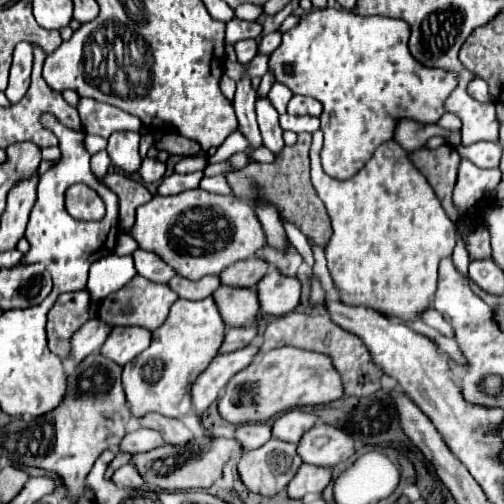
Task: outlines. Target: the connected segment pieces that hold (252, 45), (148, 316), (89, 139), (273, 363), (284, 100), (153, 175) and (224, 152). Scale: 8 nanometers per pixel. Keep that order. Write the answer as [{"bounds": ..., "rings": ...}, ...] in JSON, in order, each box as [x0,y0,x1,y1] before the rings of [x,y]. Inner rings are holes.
[{"bounds":[234,39,258,65],"rings":[[[244,39],[244,41],[238,41],[234,45],[234,49],[236,49],[238,63],[240,65],[248,65],[256,57],[256,53],[258,53],[258,43],[254,39]]]},{"bounds":[98,275,178,331],"rings":[[[136,275],[134,281],[130,281],[120,291],[112,293],[110,297],[106,297],[100,303],[98,317],[112,327],[116,327],[116,325],[138,325],[138,327],[154,331],[156,327],[160,327],[164,323],[164,319],[168,317],[168,309],[176,299],[178,299],[178,295],[168,285],[150,283],[142,275]]]},{"bounds":[84,135,106,155],"rings":[[[86,135],[84,145],[86,145],[86,149],[94,155],[94,153],[98,153],[98,151],[106,149],[106,139],[102,139],[102,137],[97,135]]]},{"bounds":[218,347,344,423],"rings":[[[280,347],[272,349],[250,367],[236,373],[226,385],[226,395],[218,401],[220,415],[230,423],[264,423],[270,417],[296,409],[296,407],[314,407],[324,403],[302,403],[302,401],[336,401],[344,395],[342,377],[332,365],[332,359],[326,353],[298,349],[298,347]]]},{"bounds":[270,81,290,115],"rings":[[[276,81],[276,85],[270,89],[270,101],[272,101],[272,105],[276,105],[276,111],[282,115],[284,111],[286,111],[286,105],[288,105],[288,101],[290,101],[290,89],[286,87],[286,85],[282,85],[282,83],[278,83]]]},{"bounds":[138,157,166,183],"rings":[[[146,157],[142,161],[142,167],[138,173],[140,173],[144,183],[154,183],[154,181],[160,181],[164,177],[164,171],[166,171],[166,165],[162,165],[162,161]]]},{"bounds":[210,129,250,163],"rings":[[[236,129],[236,131],[230,133],[230,137],[222,143],[222,147],[210,157],[210,163],[220,163],[220,161],[228,159],[230,155],[240,153],[240,151],[248,151],[248,149],[250,149],[250,141],[240,133],[240,129]]]}]

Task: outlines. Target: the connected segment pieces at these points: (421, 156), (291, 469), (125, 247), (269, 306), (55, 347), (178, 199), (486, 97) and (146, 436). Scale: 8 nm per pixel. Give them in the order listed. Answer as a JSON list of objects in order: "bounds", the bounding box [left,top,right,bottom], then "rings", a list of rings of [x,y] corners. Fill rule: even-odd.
[{"bounds":[410,145,460,221],"rings":[[[442,145],[438,149],[414,151],[414,153],[410,153],[410,159],[428,179],[432,189],[436,191],[448,217],[452,221],[458,221],[458,213],[452,205],[452,189],[454,189],[454,181],[456,181],[456,173],[458,173],[458,163],[460,163],[458,151],[454,147]]]},{"bounds":[238,439,302,495],"rings":[[[270,439],[266,445],[246,451],[238,463],[238,473],[242,483],[252,493],[276,495],[280,493],[296,475],[302,465],[294,443],[280,439]]]},{"bounds":[114,233,138,255],"rings":[[[120,233],[114,252],[117,255],[129,255],[132,254],[138,248],[138,243],[131,237],[129,233]]]},{"bounds":[256,269,302,315],"rings":[[[272,269],[272,273],[268,273],[256,289],[260,297],[260,307],[268,315],[284,315],[292,311],[298,305],[302,293],[298,277],[282,275],[278,269]]]},{"bounds":[46,289,90,359],"rings":[[[80,289],[72,293],[62,293],[54,309],[50,311],[46,325],[48,345],[60,359],[68,355],[72,335],[80,329],[82,323],[86,323],[88,305],[90,305],[90,291]]]},{"bounds":[130,189,266,281],"rings":[[[204,189],[182,191],[170,197],[162,197],[162,195],[152,197],[150,203],[138,207],[136,225],[130,233],[140,243],[140,247],[162,255],[168,261],[168,265],[174,267],[178,275],[192,279],[192,281],[198,281],[204,275],[220,275],[230,263],[254,257],[254,253],[266,245],[266,235],[262,231],[262,225],[256,219],[256,213],[248,203],[244,203],[242,199],[234,195],[226,197],[226,195],[208,193]]]},{"bounds":[468,77,494,103],"rings":[[[474,77],[474,79],[470,81],[470,85],[468,85],[468,93],[470,93],[476,101],[480,101],[480,103],[494,103],[494,99],[492,99],[490,93],[488,93],[488,85],[486,85],[486,81],[482,81],[480,77]]]},{"bounds":[120,429,164,453],"rings":[[[136,429],[132,433],[128,433],[122,443],[120,443],[120,449],[126,451],[126,453],[146,453],[146,451],[152,451],[156,447],[160,447],[164,443],[162,435],[154,429]]]}]

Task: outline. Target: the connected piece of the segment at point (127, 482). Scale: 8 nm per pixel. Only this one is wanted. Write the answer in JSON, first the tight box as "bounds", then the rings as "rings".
{"bounds":[112,463,144,489],"rings":[[[132,463],[120,467],[120,469],[114,473],[112,481],[114,481],[118,487],[130,487],[130,489],[132,489],[132,487],[134,487],[134,489],[144,487],[144,479],[142,479],[142,475],[136,471],[136,467],[134,467]]]}

